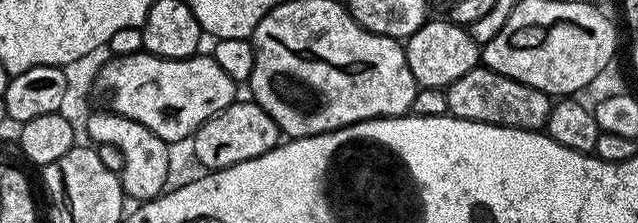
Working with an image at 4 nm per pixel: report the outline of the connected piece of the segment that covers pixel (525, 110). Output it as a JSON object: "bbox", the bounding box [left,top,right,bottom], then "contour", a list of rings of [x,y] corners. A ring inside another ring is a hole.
{"bbox":[447,66,553,130],"contour":[[[477,66],[470,74],[462,74],[458,82],[447,88],[448,110],[460,120],[476,120],[480,124],[499,124],[502,128],[540,130],[548,123],[553,97],[542,90],[534,90],[522,82],[497,76],[489,68]]]}

